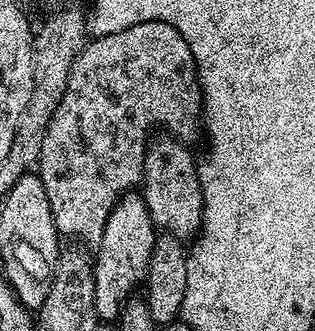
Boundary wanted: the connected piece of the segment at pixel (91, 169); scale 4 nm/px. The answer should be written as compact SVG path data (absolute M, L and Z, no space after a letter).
M141 21L129 29L121 29L117 33L100 35L92 38L83 52L73 61L73 69L69 73L69 85L65 85L65 97L61 97L61 105L57 105L57 113L53 113L53 121L49 121L49 129L45 133L45 145L41 145L41 157L37 164L37 174L45 185L45 193L49 197L49 209L53 209L53 221L58 229L60 236L71 239L91 239L97 241L103 235L105 223L109 221L109 215L124 195L132 189L138 188L143 181L143 162L147 152L147 144L152 138L151 130L154 127L164 127L168 131L168 136L174 137L179 141L191 141L195 134L201 131L201 112L203 110L203 89L199 86L199 72L195 69L193 53L173 29L165 21Z

